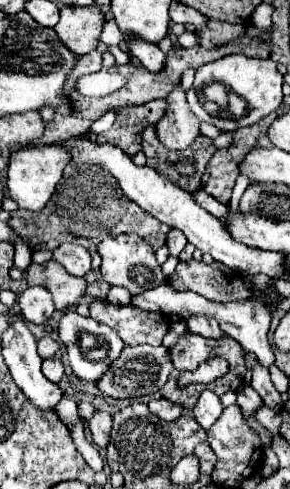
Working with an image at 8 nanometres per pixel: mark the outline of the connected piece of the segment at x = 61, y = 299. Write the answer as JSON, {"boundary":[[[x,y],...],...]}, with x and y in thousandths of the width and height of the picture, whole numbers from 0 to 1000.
{"boundary":[[[166,534],[145,542],[110,538],[90,554],[90,575],[103,587],[110,583],[159,587],[179,599],[186,628],[200,636],[255,628],[290,607],[297,595],[297,575],[234,562],[228,550],[193,534]]]}

